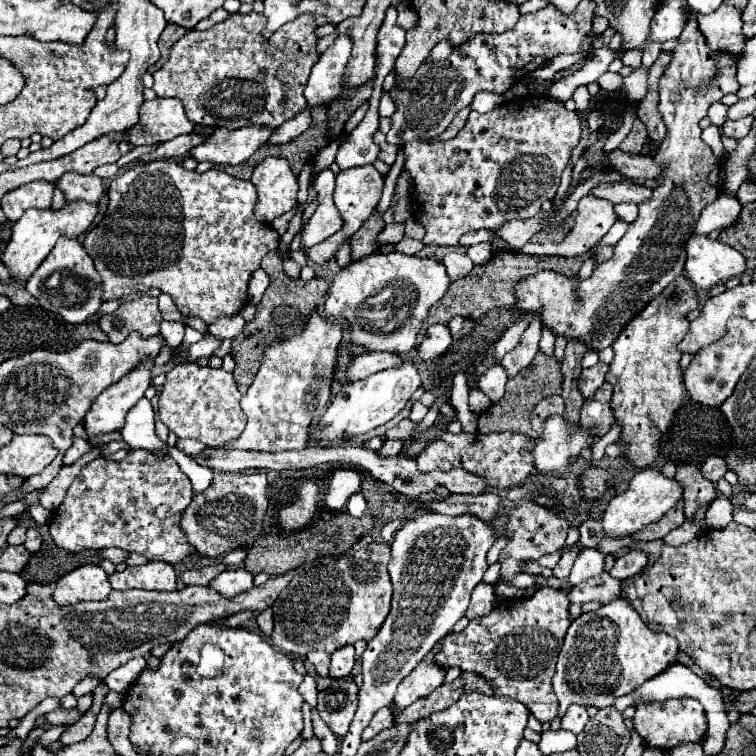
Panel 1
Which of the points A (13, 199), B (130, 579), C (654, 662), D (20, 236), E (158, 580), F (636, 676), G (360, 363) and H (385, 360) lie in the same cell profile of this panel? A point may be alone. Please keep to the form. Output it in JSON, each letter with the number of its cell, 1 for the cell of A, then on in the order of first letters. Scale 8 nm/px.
{"A":1,"B":2,"C":3,"D":4,"E":2,"F":3,"G":5,"H":5}

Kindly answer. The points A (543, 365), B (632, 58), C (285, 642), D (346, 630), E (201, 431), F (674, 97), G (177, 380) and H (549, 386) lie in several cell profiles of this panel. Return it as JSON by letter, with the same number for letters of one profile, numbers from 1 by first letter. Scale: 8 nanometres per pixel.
{"A":1,"B":2,"C":3,"D":3,"E":4,"F":5,"G":4,"H":1}

